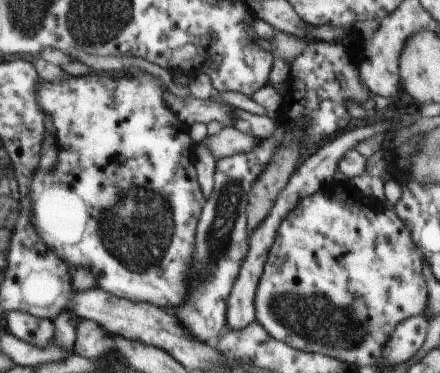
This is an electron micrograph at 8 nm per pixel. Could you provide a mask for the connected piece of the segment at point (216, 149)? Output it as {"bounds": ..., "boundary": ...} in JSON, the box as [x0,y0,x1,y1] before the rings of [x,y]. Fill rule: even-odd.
{"bounds":[203,126,258,160],"boundary":[[[223,126],[214,135],[207,135],[203,141],[216,160],[247,152],[255,146],[258,139],[238,131],[234,126]]]}

